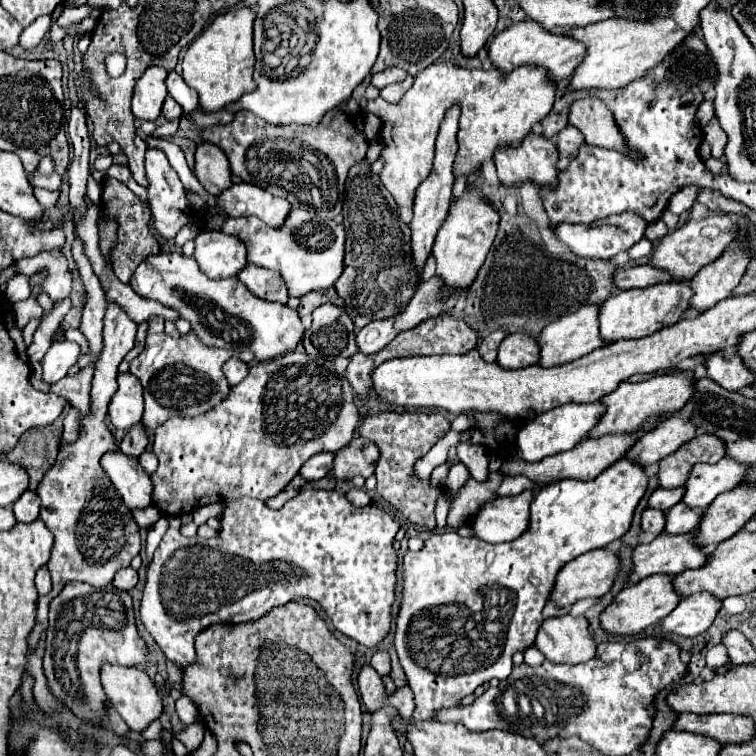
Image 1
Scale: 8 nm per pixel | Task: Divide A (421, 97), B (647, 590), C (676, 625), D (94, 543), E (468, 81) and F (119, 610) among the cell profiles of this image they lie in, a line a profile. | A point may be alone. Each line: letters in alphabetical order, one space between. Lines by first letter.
A E
B
C
D
F

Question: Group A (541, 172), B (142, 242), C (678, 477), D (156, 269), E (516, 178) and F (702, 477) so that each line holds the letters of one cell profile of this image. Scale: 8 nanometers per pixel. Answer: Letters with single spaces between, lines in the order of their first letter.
A E
B
C
D
F

